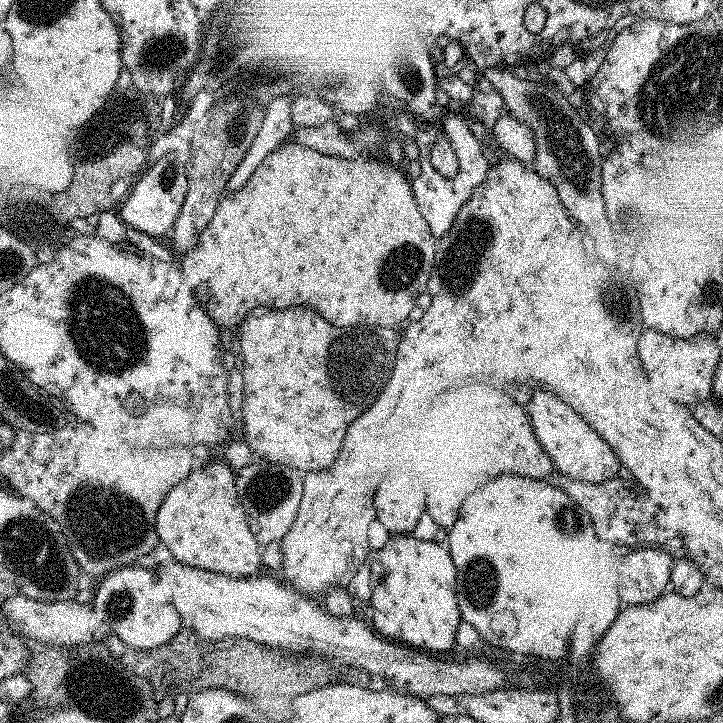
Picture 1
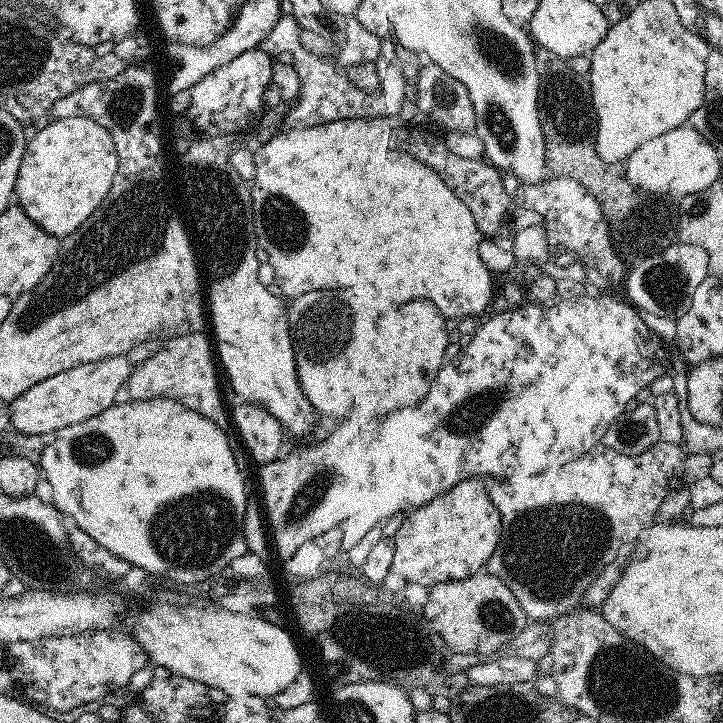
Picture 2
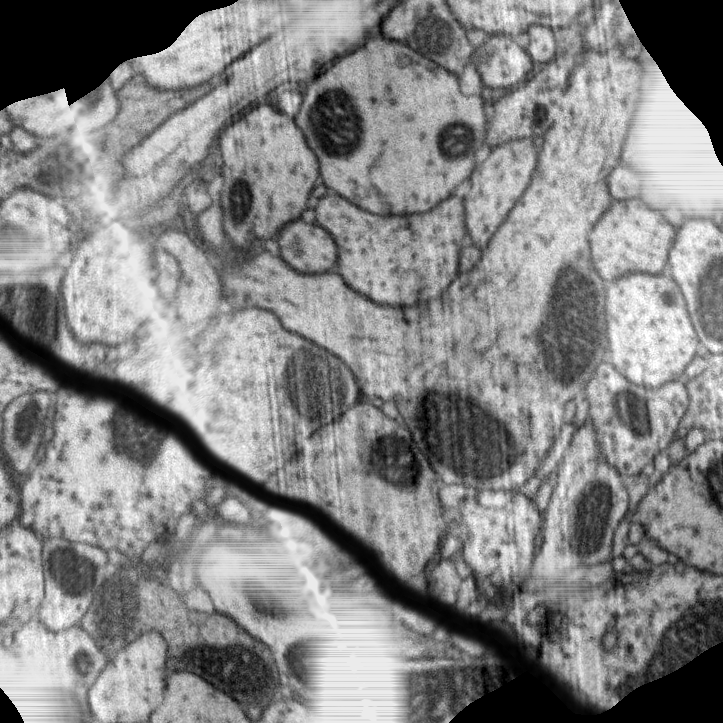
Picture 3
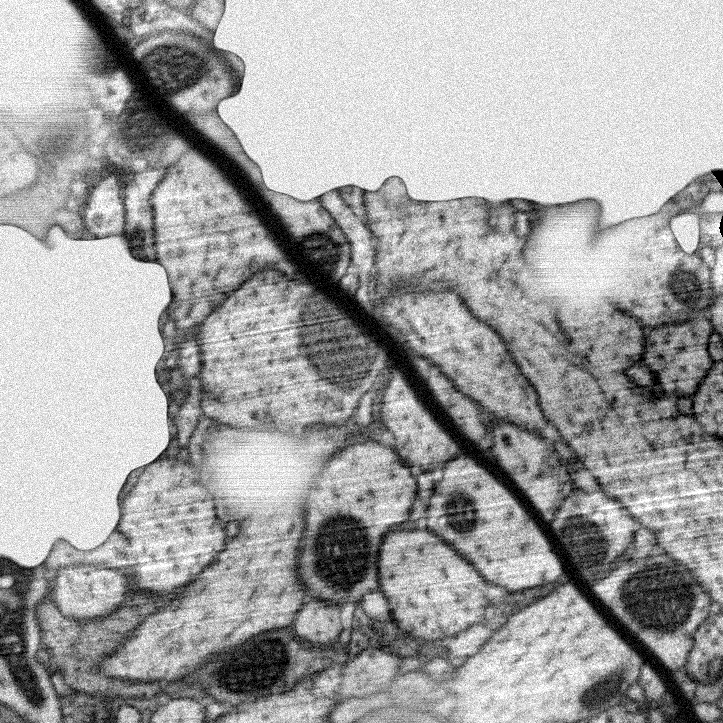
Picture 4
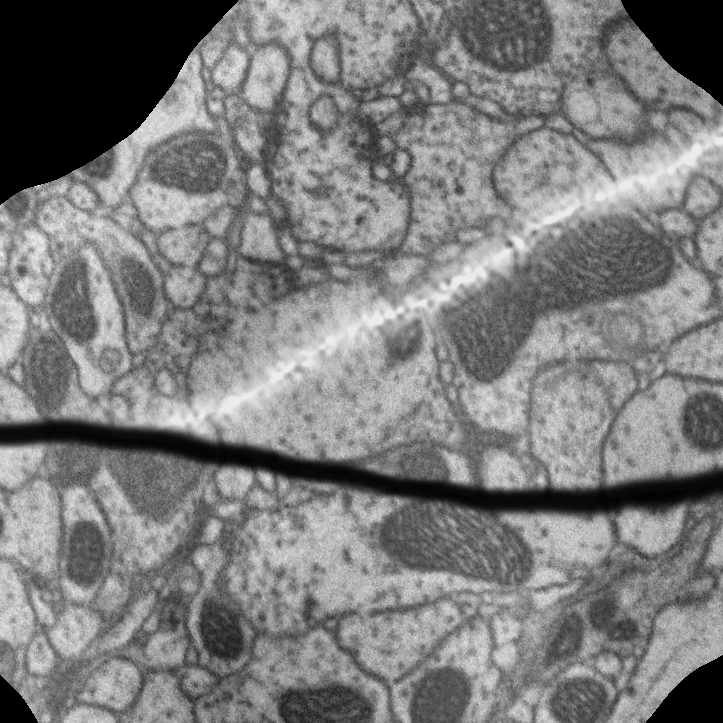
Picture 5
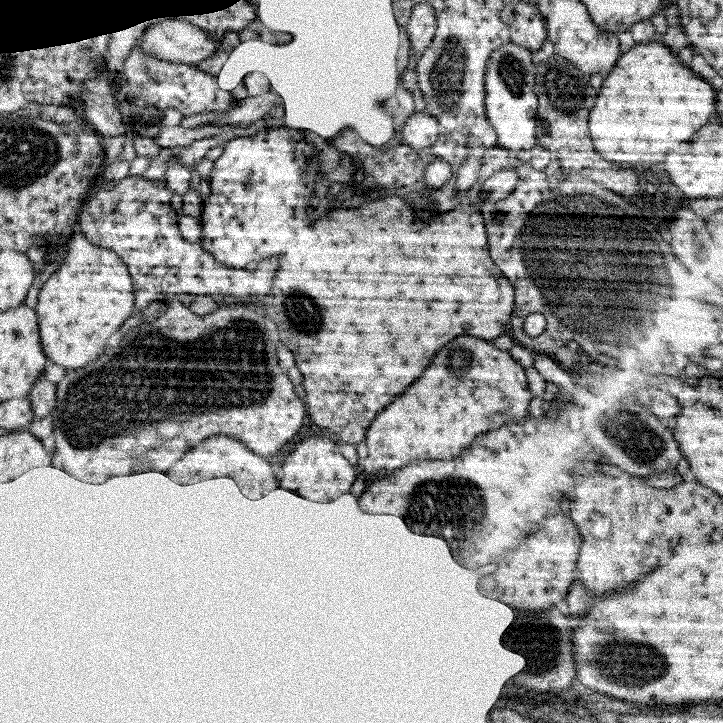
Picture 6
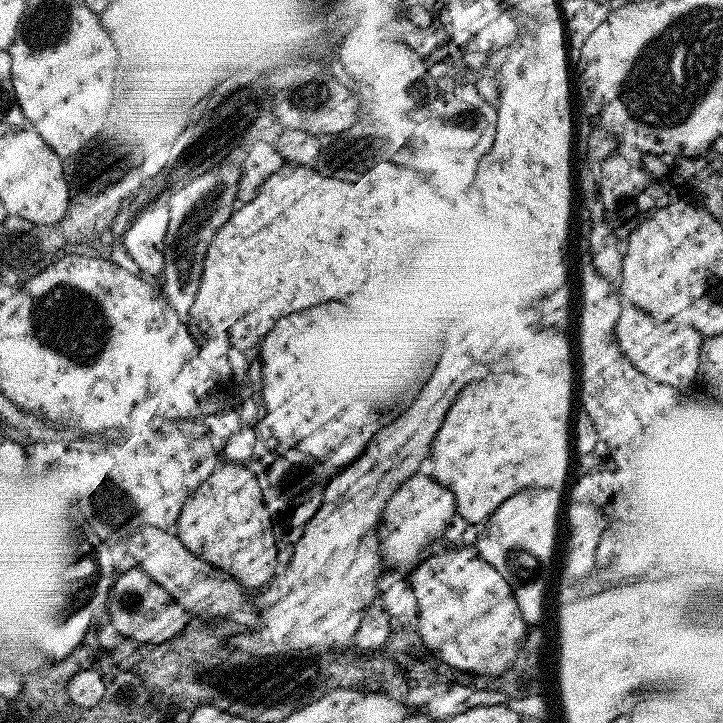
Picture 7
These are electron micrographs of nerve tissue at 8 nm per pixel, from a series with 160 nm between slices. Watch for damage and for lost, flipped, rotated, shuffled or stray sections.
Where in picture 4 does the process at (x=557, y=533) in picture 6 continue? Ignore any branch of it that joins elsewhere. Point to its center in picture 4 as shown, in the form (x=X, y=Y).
(x=172, y=523)

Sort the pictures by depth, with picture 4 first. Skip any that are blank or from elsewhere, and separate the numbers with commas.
4, 7, 1, 3, 2, 5, 6

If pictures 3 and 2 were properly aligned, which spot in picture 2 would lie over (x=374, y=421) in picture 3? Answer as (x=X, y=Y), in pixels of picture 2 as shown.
(x=285, y=267)

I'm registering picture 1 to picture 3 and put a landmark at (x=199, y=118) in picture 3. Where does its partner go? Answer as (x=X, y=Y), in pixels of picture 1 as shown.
(x=359, y=654)

